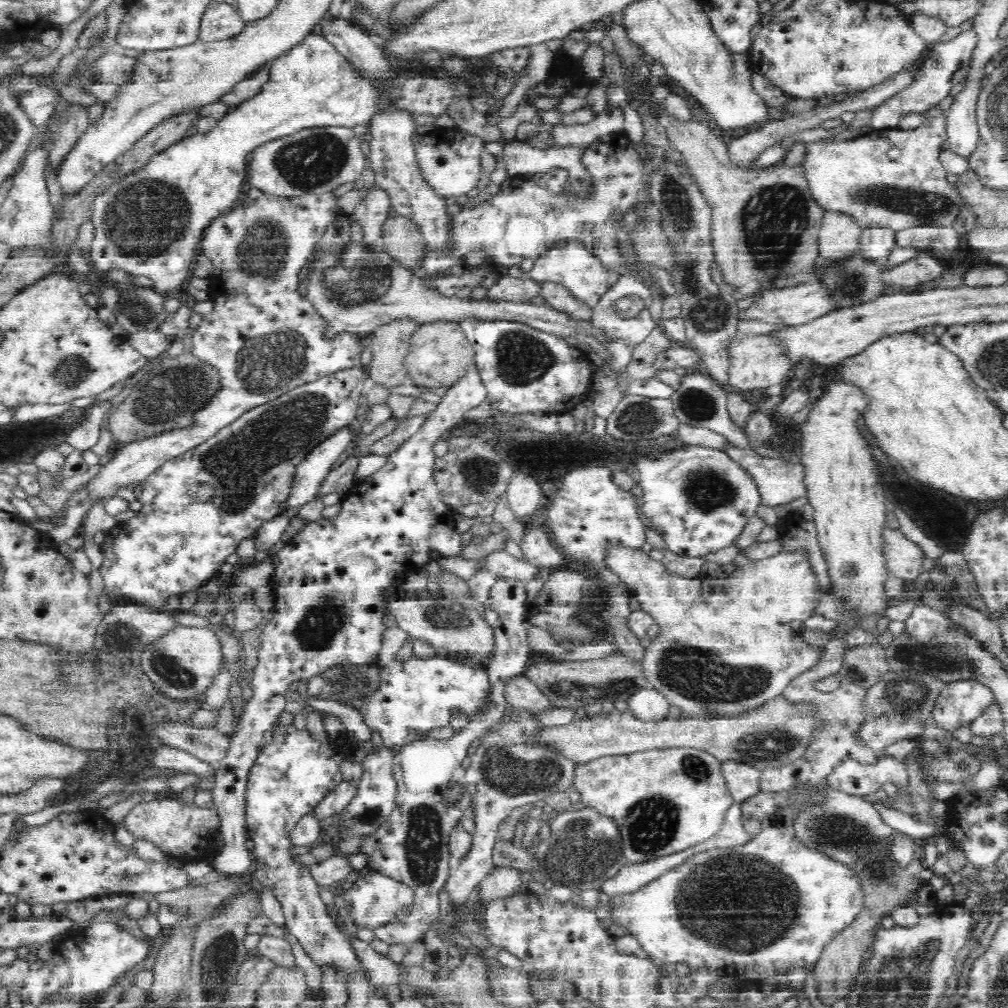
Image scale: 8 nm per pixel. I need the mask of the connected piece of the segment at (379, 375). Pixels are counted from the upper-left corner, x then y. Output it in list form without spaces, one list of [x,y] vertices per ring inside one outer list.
[[[400,317],[373,330],[369,385],[392,388],[408,383],[403,360],[412,334],[419,326],[412,317]]]

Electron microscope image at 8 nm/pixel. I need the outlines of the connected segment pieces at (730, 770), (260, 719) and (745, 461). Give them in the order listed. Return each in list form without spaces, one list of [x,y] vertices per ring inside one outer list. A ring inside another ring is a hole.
[[[724,761],[724,778],[736,804],[741,805],[763,791],[761,776],[762,771],[759,768],[740,762]]]
[[[474,360],[468,366],[466,374],[448,389],[423,430],[386,455],[386,463],[376,474],[346,491],[346,496],[341,502],[340,514],[330,520],[323,517],[320,522],[312,522],[310,526],[298,532],[276,555],[268,557],[274,567],[269,585],[270,590],[273,590],[270,596],[274,600],[276,611],[271,621],[260,629],[258,664],[253,670],[251,681],[254,692],[235,724],[237,729],[232,734],[232,748],[228,750],[226,760],[217,768],[211,792],[215,813],[220,822],[220,832],[225,842],[224,848],[214,855],[212,865],[221,876],[240,876],[253,869],[253,857],[245,845],[248,778],[259,755],[258,746],[263,733],[272,728],[283,711],[283,694],[288,687],[294,682],[310,681],[311,678],[340,666],[378,666],[382,657],[382,638],[389,628],[384,624],[384,618],[391,613],[388,607],[391,594],[402,591],[400,586],[404,578],[410,572],[422,570],[420,564],[430,564],[436,552],[442,552],[444,557],[447,557],[462,550],[461,536],[454,532],[456,511],[448,512],[451,506],[441,502],[441,494],[434,481],[436,456],[432,446],[444,431],[450,430],[463,420],[463,414],[467,410],[478,407],[486,398],[484,379]]]
[[[731,446],[729,458],[744,469],[750,478],[756,483],[760,498],[761,506],[764,508],[780,508],[780,506],[788,506],[800,498],[808,498],[808,485],[806,485],[807,469],[800,463],[788,462],[781,456],[771,458],[770,456],[762,456],[756,451],[740,451]]]

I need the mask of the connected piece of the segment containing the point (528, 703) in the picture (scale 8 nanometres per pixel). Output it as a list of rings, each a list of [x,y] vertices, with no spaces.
[[[522,674],[506,679],[503,695],[510,707],[540,712],[552,708],[536,685],[528,681]]]

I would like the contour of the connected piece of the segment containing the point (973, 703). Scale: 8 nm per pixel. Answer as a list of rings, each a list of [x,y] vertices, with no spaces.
[[[958,680],[946,683],[931,712],[932,720],[953,732],[958,726],[969,726],[971,720],[994,702],[993,692],[981,682]]]

